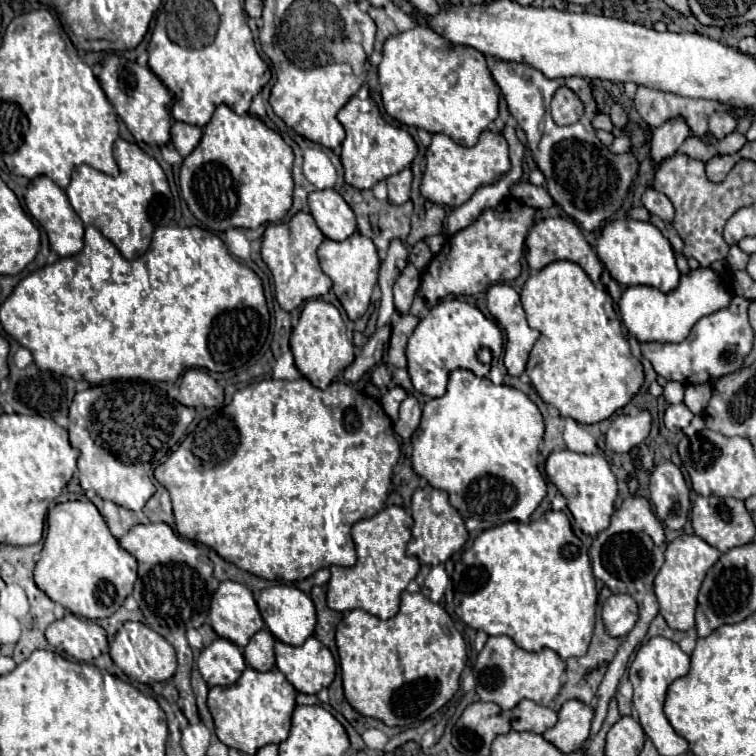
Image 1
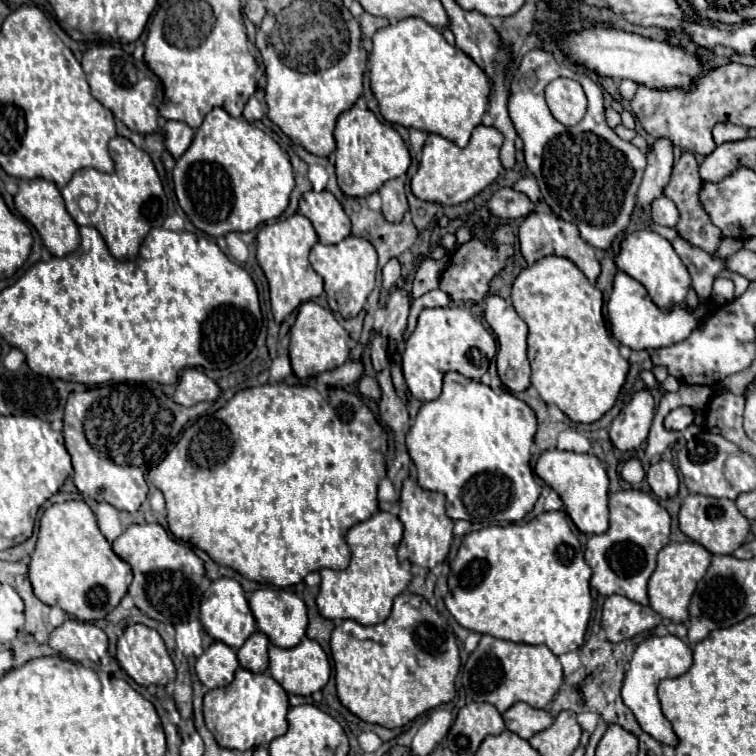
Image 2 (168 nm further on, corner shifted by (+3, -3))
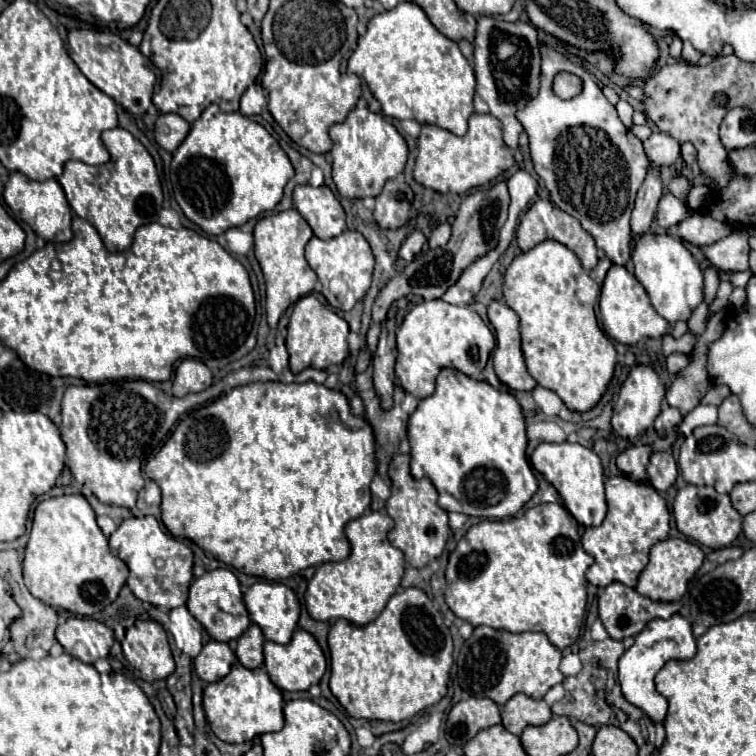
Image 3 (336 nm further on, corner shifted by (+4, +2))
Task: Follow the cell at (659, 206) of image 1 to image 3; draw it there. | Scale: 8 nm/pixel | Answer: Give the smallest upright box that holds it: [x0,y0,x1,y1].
[657,194,687,228]

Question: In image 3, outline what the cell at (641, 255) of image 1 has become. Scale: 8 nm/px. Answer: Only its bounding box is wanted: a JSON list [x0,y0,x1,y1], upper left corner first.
[631,234,703,324]

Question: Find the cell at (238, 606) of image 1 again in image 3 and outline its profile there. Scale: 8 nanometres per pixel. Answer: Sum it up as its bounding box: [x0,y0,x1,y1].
[187,568,251,642]

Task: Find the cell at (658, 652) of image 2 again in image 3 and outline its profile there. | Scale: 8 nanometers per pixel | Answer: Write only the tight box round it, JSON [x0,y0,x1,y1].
[619,614,697,722]

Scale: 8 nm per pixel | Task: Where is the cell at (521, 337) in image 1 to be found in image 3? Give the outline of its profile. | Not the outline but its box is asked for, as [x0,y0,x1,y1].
[489,300,537,390]

